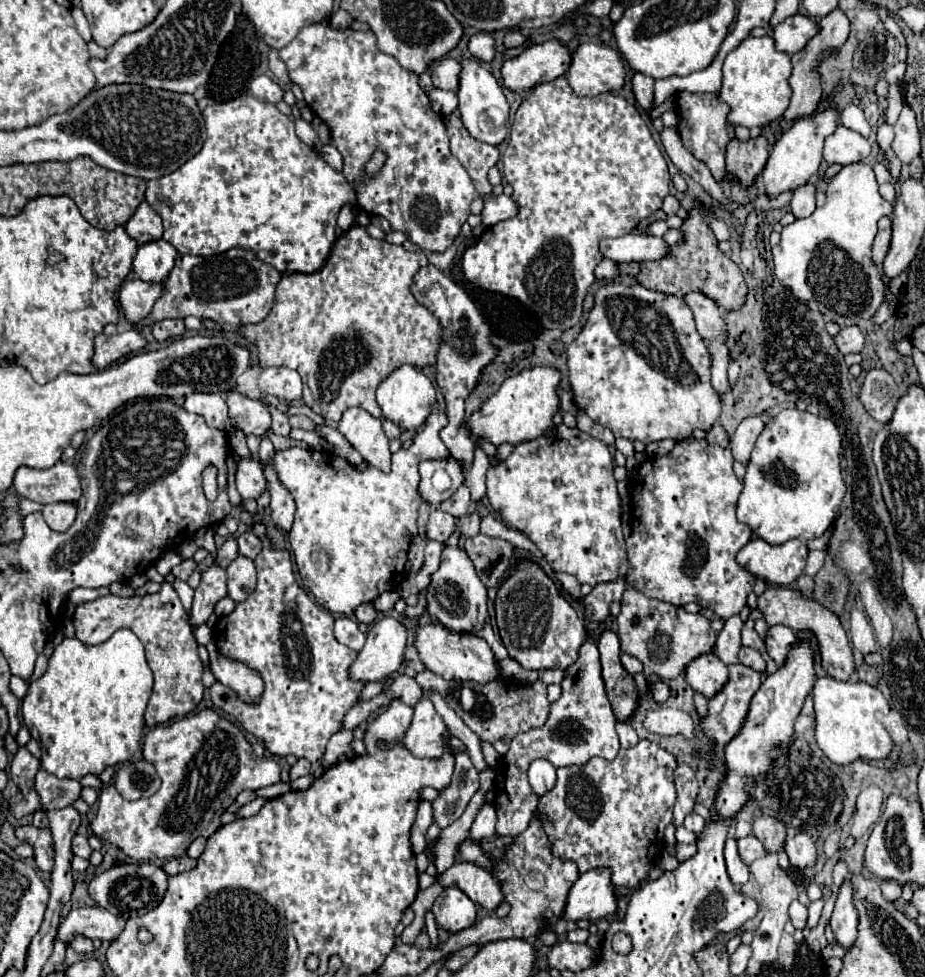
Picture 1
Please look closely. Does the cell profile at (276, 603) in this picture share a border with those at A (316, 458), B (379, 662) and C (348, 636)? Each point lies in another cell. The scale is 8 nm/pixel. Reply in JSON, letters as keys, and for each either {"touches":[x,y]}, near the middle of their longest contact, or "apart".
{"A":{"touches":[316,601]},"B":{"touches":[349,671]},"C":{"touches":[338,640]}}

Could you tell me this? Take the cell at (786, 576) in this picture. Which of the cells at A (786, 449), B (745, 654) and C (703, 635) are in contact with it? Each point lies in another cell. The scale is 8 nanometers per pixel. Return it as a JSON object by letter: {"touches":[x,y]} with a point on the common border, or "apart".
{"A":{"touches":[781,543]},"B":"apart","C":"apart"}

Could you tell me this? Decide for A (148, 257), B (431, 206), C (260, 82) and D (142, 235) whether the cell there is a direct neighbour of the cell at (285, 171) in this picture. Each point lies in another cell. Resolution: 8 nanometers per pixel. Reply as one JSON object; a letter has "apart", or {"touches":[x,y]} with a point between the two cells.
{"A":{"touches":[172,245]},"B":{"touches":[354,183]},"C":{"touches":[260,98]},"D":{"touches":[157,214]}}

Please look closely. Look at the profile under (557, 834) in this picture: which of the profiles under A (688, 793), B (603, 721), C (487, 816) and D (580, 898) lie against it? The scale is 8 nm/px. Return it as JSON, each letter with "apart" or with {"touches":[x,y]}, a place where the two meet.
{"A":{"touches":[676,792]},"B":{"touches":[590,758]},"C":"apart","D":{"touches":[611,876]}}

